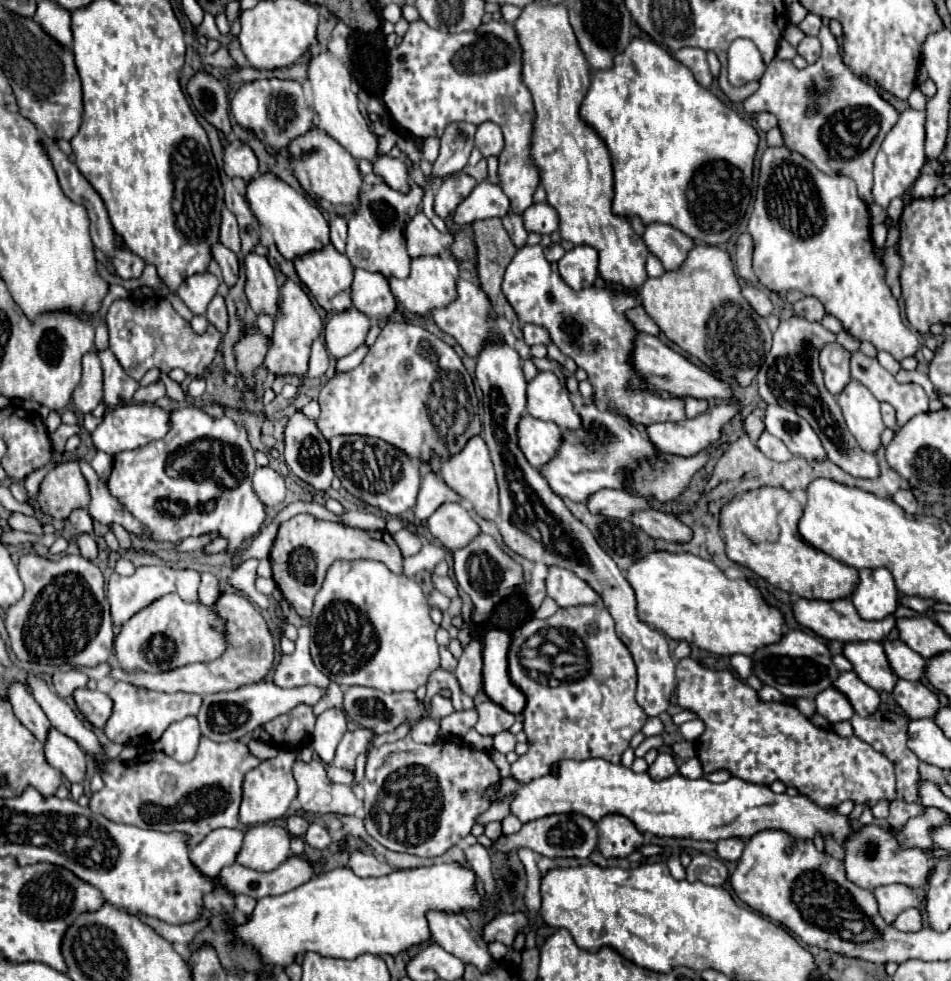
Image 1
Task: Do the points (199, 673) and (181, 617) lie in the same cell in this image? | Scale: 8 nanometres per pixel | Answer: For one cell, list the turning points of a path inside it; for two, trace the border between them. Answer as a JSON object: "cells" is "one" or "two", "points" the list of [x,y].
{"cells":"two","points":[[169,670],[192,663],[209,663],[211,660],[219,658],[222,654]]}

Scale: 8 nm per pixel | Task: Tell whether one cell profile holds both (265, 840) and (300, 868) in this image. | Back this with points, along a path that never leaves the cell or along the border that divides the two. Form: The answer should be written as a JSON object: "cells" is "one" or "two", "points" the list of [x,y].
{"cells":"two","points":[[236,861],[245,868],[252,868],[257,872],[267,873],[278,868],[285,860],[290,858],[291,854]]}

